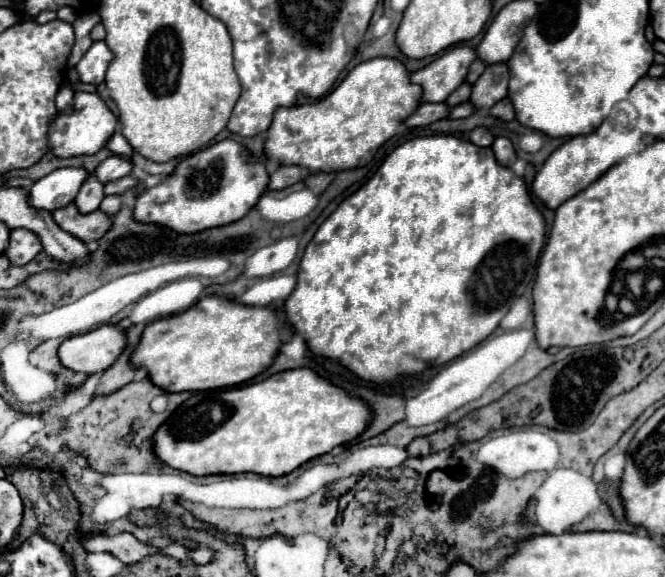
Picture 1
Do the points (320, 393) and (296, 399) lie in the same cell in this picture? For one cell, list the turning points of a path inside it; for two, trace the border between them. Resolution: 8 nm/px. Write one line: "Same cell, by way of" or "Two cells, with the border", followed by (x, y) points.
Same cell, by way of (313, 388)

